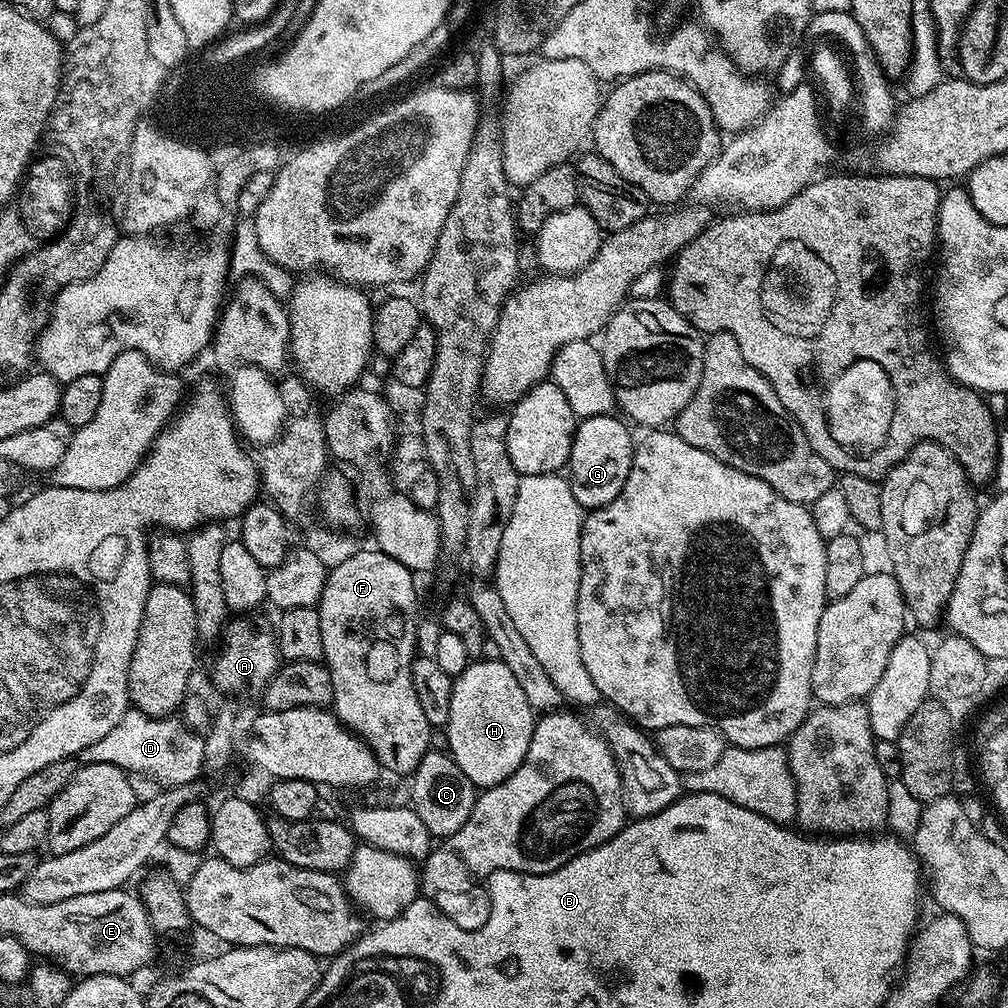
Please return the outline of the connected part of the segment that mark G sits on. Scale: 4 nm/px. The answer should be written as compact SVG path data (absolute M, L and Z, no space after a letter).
M616 414L585 416L577 423L566 472L570 477L574 498L578 498L581 508L601 508L622 490L630 474L634 451L634 436L632 440L627 427L629 425Z

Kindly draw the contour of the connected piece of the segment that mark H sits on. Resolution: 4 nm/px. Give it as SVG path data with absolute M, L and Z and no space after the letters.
M476 658L469 663L466 670L452 681L450 694L450 718L446 725L448 732L447 751L453 762L461 768L466 778L475 784L477 789L483 790L510 778L518 766L526 758L530 750L532 735L536 729L537 713L530 706L526 694L522 694L522 686L518 686L518 678L499 658Z

